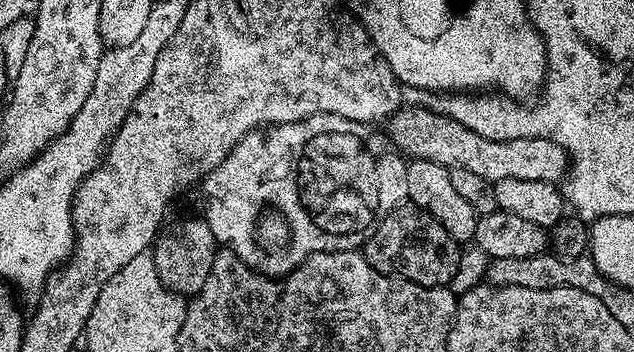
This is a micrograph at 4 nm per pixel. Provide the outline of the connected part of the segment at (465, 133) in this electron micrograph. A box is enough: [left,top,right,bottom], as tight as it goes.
[387,106,571,185]

